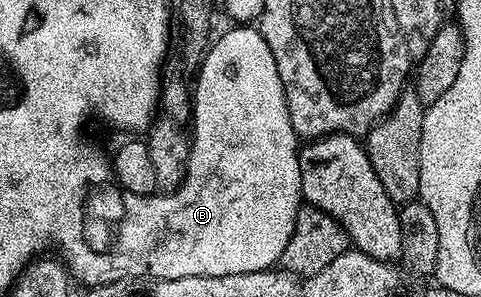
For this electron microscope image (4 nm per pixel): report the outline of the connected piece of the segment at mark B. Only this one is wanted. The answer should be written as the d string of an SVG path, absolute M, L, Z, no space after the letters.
M233 27L236 28L213 42L196 71L193 127L187 173L182 183L175 191L155 195L130 194L114 183L106 189L109 201L116 203L116 211L108 215L106 235L116 235L119 241L122 232L130 228L131 242L146 245L152 258L142 261L138 267L123 267L118 273L120 279L177 279L175 275L164 275L164 271L196 271L198 276L212 277L267 271L279 262L282 250L289 244L303 200L300 139L289 119L285 91L270 47L257 28Z

